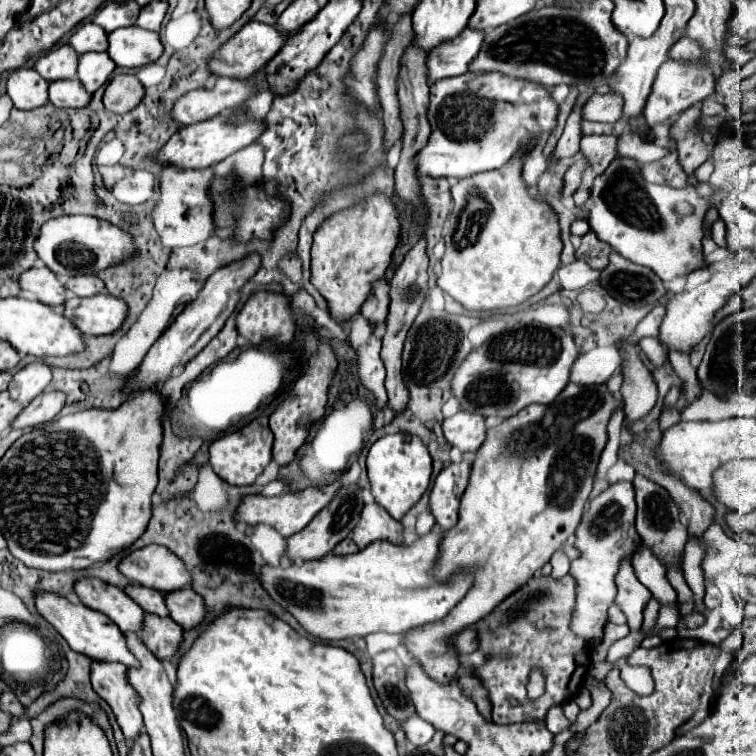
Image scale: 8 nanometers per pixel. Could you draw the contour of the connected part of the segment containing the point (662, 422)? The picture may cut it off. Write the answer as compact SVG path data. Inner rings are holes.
M677 408L665 410L665 412L661 414L661 418L659 418L659 428L665 432L665 430L669 430L671 426L675 426L679 420L681 420L681 418L679 418L679 410L677 410Z

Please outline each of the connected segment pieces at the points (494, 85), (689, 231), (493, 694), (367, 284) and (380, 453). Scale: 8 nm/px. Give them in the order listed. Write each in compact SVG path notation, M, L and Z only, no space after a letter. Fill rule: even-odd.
M467 72L455 78L437 80L431 86L429 144L417 154L417 170L421 176L431 178L467 178L477 172L497 170L505 166L513 156L535 148L543 134L551 134L557 126L559 104L541 86L521 78L509 78L503 72Z
M617 154L609 168L593 180L589 188L589 198L593 200L593 206L587 218L591 230L627 260L651 268L661 280L673 280L681 274L701 268L703 218L711 206L711 196L715 192L713 184L699 182L681 190L657 186L649 184L641 176L641 168L641 162ZM679 204L687 208L687 212L683 212L683 226L681 214L677 210Z
M537 574L507 596L491 614L473 624L479 646L471 654L459 654L459 670L471 670L471 676L481 680L489 692L495 724L515 724L531 718L543 720L551 706L575 698L583 686L589 672L591 646L569 628L575 596L577 584L573 576L553 578ZM503 652L509 652L511 660L501 660L499 656ZM533 666L545 672L545 694L537 700L529 700L525 690ZM511 698L515 698L517 704L511 704Z
M373 194L365 202L337 212L317 228L311 248L311 284L327 300L329 314L335 322L343 324L353 318L369 298L373 282L385 276L397 236L397 210L383 194Z
M407 432L387 434L373 442L367 454L367 472L371 480L371 492L379 506L383 506L393 518L401 520L403 514L427 492L431 482L431 456L423 440L409 436Z

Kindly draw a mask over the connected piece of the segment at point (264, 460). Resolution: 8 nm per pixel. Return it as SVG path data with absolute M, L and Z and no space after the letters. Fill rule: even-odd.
M253 420L243 430L217 438L209 446L209 464L213 472L217 472L217 476L221 476L227 484L249 486L271 462L271 450L273 450L273 434L269 430L267 420Z

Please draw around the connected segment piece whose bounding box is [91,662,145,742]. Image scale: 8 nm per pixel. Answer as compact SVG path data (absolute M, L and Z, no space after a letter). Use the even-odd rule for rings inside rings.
M93 662L91 664L93 690L111 706L127 742L137 740L145 730L141 712L137 708L137 694L127 680L127 668L123 664Z

